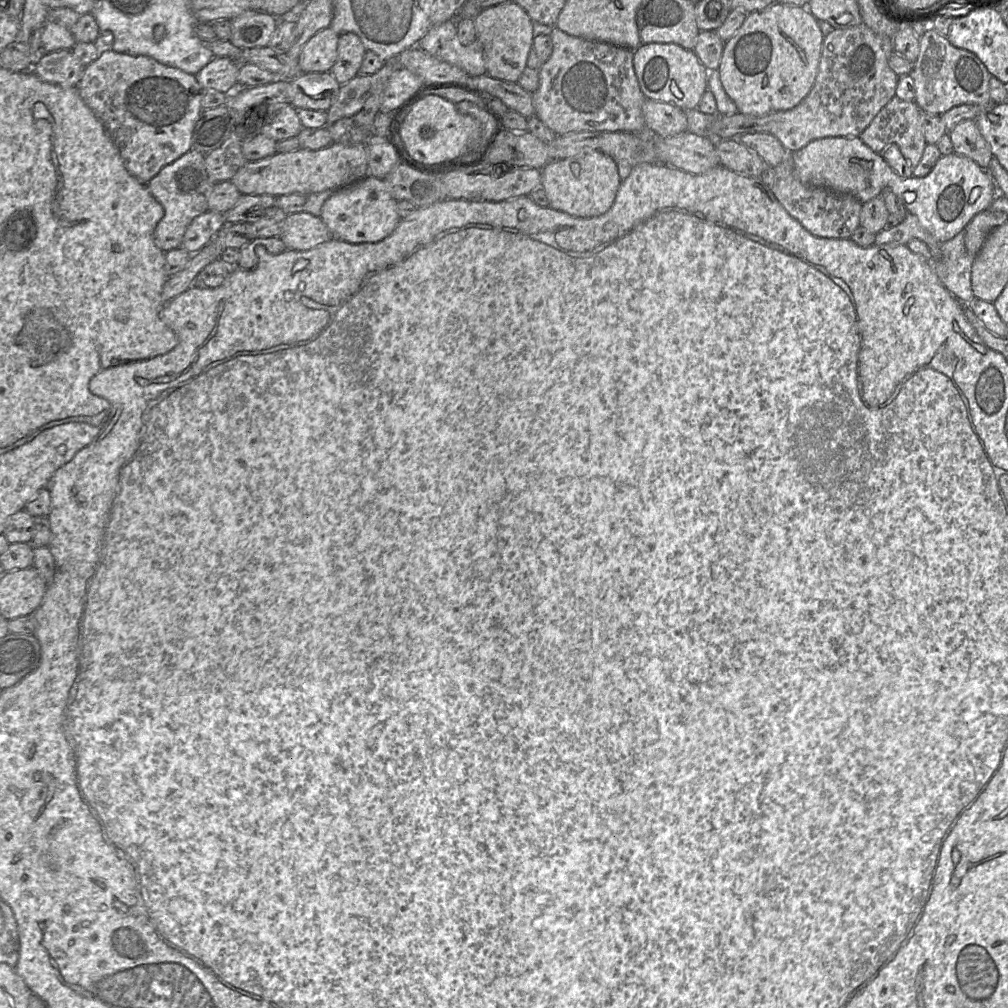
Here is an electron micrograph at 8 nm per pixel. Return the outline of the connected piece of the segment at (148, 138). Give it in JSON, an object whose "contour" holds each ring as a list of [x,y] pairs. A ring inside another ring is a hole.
{"contour":[[[105,47],[102,48],[98,59],[96,59],[95,61],[93,61],[92,63],[90,63],[85,67],[83,76],[77,88],[80,97],[82,98],[84,103],[92,111],[95,117],[102,123],[106,132],[108,133],[108,135],[118,148],[125,168],[131,175],[137,178],[140,182],[148,184],[148,182],[154,176],[156,176],[164,166],[174,162],[175,160],[177,160],[182,155],[184,155],[185,153],[187,153],[189,150],[192,149],[192,135],[194,127],[203,111],[201,101],[205,91],[204,88],[198,83],[195,75],[188,74],[172,66],[164,65],[148,56],[143,55],[133,56],[124,53],[118,53],[109,47]]]}

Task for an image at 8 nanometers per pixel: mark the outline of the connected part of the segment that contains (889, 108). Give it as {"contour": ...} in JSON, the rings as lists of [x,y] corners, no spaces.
{"contour":[[[894,96],[874,117],[859,138],[875,153],[881,154],[884,149],[896,144],[905,161],[913,170],[919,163],[927,145],[923,133],[923,111],[913,101],[904,101]]]}

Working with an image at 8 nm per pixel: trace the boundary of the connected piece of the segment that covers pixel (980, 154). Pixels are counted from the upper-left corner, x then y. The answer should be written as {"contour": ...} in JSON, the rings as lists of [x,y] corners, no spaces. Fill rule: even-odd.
{"contour":[[[973,119],[958,123],[949,132],[954,153],[975,161],[982,169],[987,169],[994,158],[989,143],[981,135]]]}

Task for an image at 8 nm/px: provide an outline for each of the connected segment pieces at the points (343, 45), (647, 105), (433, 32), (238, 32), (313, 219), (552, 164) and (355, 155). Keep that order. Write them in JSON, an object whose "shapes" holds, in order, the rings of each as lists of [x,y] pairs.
{"shapes":[[[[352,32],[340,34],[338,40],[338,57],[330,73],[340,85],[359,74],[366,49],[358,35]]],[[[645,99],[642,111],[646,128],[661,137],[675,136],[687,131],[685,110],[671,104]]],[[[455,19],[431,26],[416,46],[459,67],[470,76],[487,73],[481,43],[476,39],[468,45],[463,45],[458,38]]],[[[247,10],[230,22],[230,42],[236,47],[250,49],[268,46],[278,18],[262,11]]],[[[302,211],[287,215],[280,238],[289,250],[310,250],[332,238],[321,217]]],[[[583,151],[565,159],[551,159],[541,170],[549,207],[572,216],[590,218],[606,213],[621,185],[617,162],[600,151]]],[[[332,143],[320,150],[299,148],[275,153],[261,160],[247,161],[231,178],[241,194],[268,194],[274,197],[298,193],[310,195],[345,188],[368,175],[367,146]]]]}

